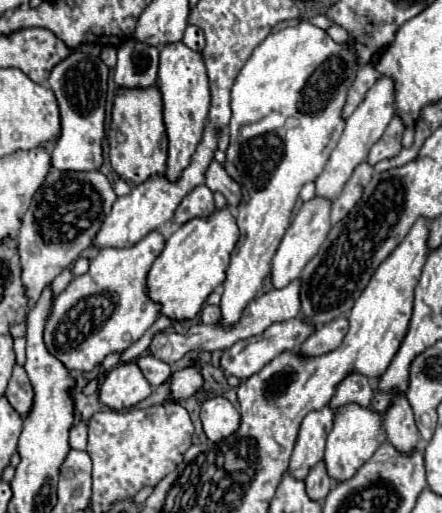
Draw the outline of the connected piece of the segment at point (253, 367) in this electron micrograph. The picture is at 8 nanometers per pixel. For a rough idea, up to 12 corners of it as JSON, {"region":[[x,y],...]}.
{"region":[[300,317],[234,343],[226,377],[248,379],[282,351],[300,349],[316,327]]}

